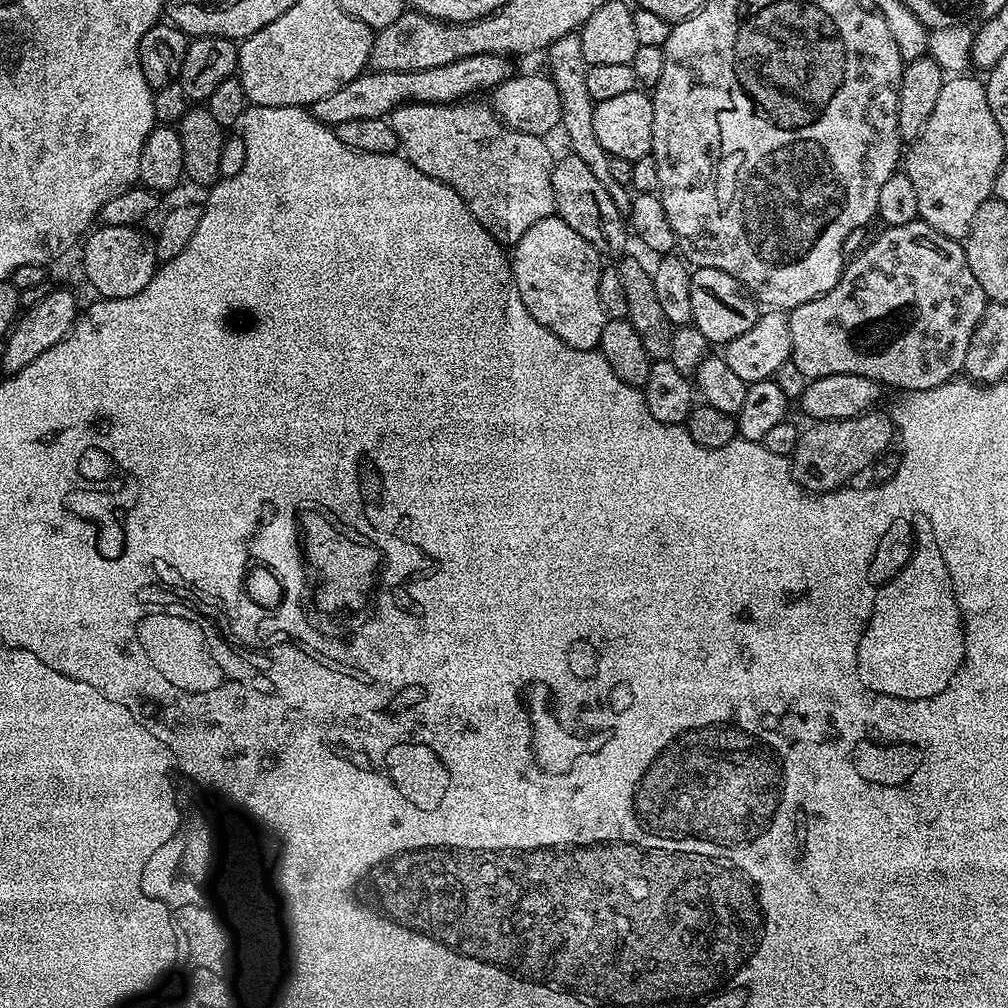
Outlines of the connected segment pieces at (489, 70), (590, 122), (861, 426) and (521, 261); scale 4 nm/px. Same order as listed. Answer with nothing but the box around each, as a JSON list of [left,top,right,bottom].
[[310,54,513,126],[546,32,633,214],[790,410,894,492],[510,214,605,350]]

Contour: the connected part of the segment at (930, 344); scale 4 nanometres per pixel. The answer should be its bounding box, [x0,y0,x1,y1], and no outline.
[788,218,986,392]

